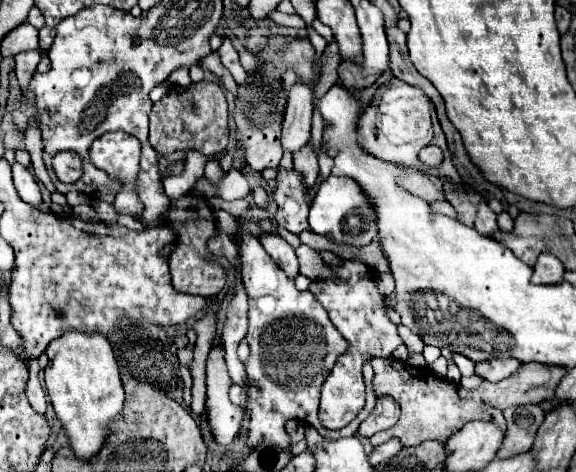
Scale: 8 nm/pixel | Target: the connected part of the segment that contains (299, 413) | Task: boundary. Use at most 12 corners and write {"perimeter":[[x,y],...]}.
{"perimeter":[[239,229],[249,447],[325,439],[319,393],[349,349],[325,307]]}

